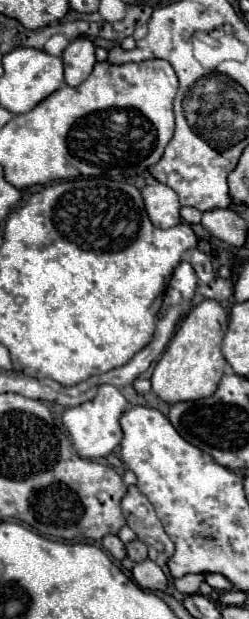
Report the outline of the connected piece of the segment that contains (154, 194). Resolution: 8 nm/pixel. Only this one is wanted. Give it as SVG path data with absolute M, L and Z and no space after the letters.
M149 184L141 190L145 210L157 228L171 228L181 222L179 198L167 184Z

